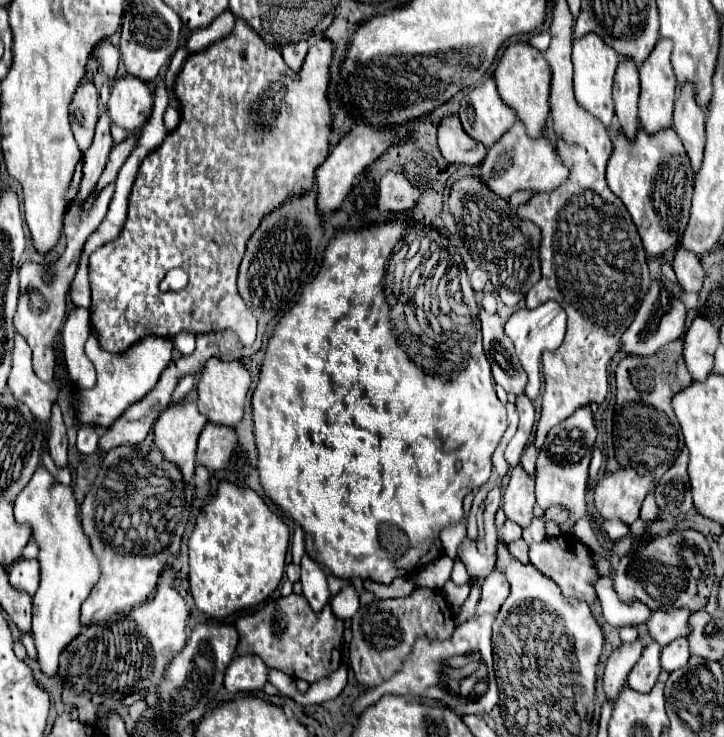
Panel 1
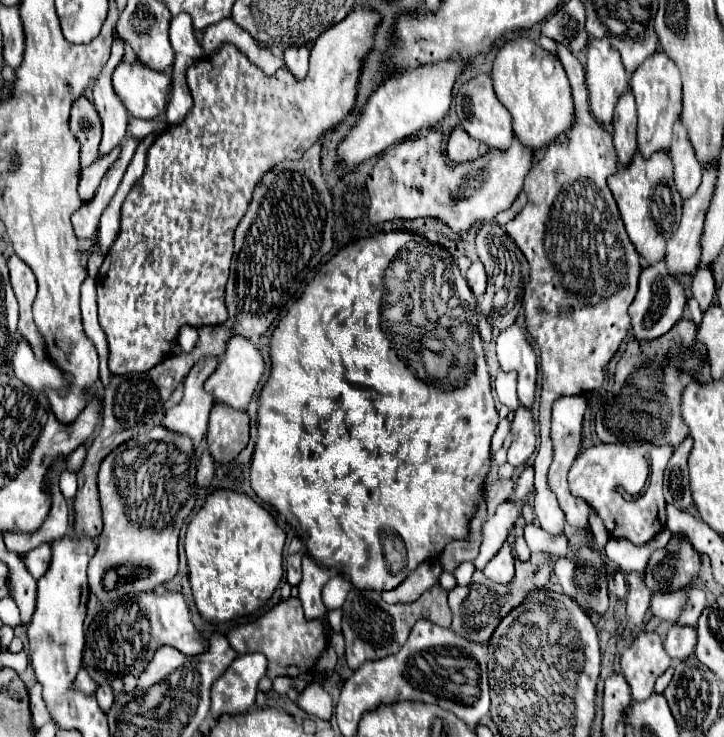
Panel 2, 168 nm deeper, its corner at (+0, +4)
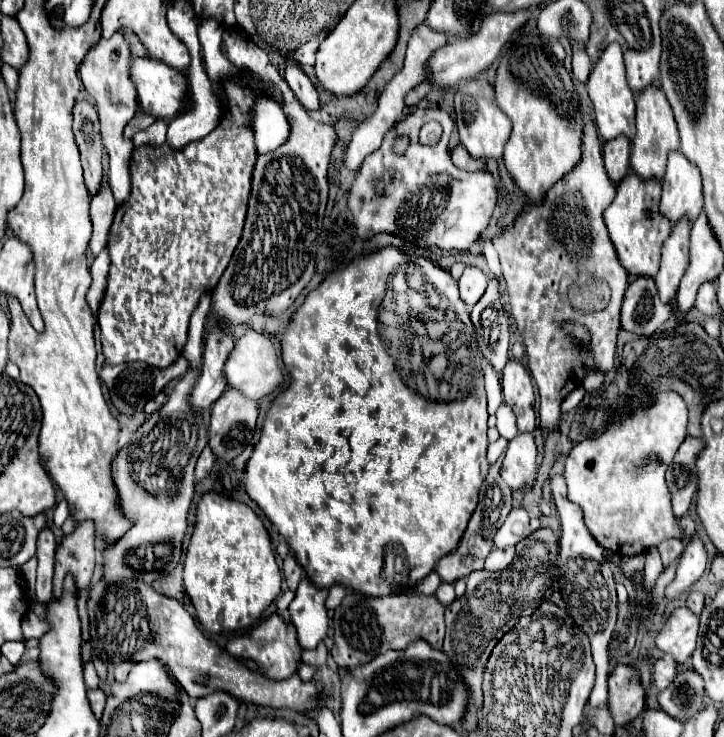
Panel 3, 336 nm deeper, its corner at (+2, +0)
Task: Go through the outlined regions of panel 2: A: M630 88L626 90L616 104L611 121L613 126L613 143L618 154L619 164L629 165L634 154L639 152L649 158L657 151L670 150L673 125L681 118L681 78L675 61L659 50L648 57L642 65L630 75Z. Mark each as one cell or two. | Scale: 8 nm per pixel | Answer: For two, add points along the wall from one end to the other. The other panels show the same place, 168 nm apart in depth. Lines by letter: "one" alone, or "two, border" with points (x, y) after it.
A: two, border (630, 87), (636, 106), (637, 151)

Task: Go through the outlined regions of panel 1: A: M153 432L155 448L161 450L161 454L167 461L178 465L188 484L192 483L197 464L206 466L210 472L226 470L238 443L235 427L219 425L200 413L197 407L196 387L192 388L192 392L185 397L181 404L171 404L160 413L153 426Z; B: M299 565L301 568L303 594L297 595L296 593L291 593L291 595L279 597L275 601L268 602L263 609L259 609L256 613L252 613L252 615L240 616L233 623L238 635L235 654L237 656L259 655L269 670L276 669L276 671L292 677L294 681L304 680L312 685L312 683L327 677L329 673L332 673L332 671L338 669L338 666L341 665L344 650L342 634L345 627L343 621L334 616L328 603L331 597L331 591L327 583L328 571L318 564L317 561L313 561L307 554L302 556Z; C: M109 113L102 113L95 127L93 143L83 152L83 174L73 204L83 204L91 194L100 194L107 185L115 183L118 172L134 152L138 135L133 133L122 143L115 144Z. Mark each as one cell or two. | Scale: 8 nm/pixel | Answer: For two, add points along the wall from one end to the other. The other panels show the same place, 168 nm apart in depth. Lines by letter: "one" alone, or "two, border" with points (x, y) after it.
A: two, border (209, 420), (203, 426), (198, 436), (195, 455), (197, 463)
B: two, border (303, 593), (307, 603), (315, 612), (318, 612), (327, 602)
C: two, border (115, 144), (109, 152), (108, 159), (92, 190), (93, 193)

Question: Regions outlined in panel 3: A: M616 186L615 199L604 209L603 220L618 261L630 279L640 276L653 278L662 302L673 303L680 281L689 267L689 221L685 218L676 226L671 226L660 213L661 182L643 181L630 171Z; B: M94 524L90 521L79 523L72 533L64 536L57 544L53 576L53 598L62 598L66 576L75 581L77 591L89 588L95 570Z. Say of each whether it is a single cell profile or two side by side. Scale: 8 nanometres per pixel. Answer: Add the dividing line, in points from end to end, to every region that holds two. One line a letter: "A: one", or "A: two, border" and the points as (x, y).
A: two, border (673, 226), (662, 245), (659, 266), (653, 278)
B: one

